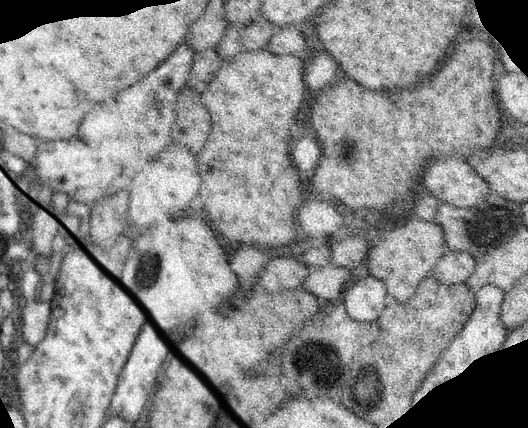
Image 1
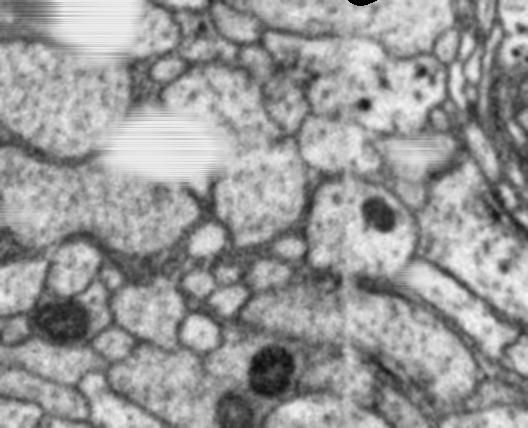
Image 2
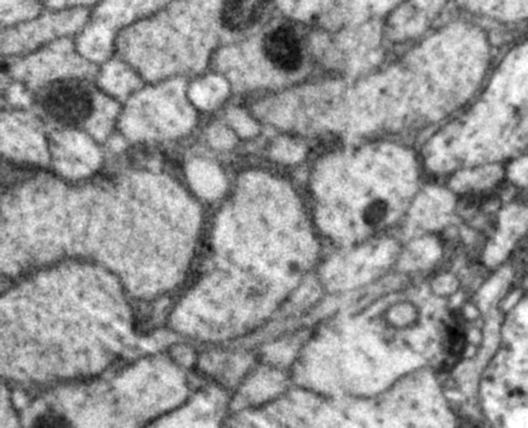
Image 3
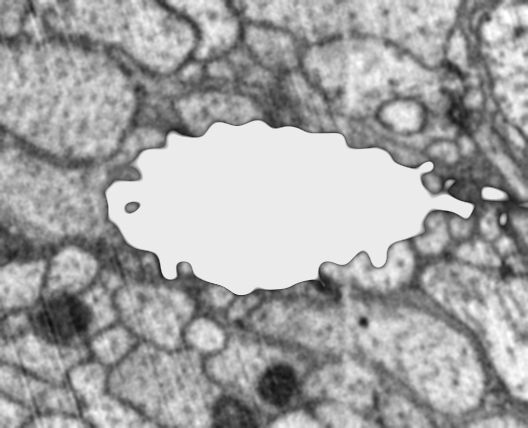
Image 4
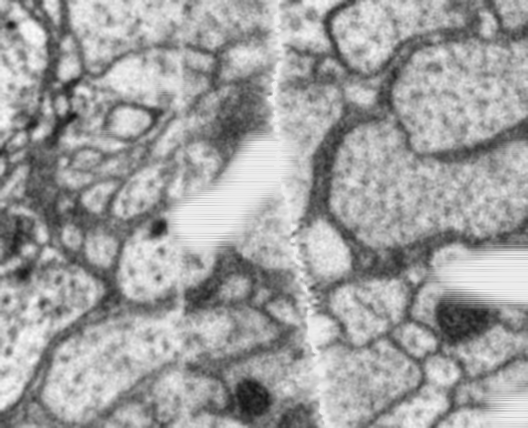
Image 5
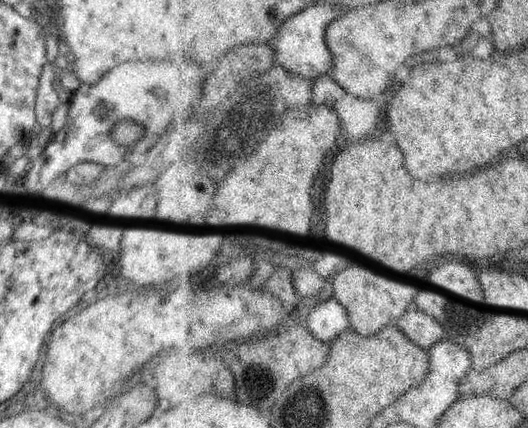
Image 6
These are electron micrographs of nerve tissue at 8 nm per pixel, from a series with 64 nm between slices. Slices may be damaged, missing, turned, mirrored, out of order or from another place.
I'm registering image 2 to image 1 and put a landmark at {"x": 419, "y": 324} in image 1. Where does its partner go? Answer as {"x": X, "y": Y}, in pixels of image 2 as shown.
{"x": 162, "y": 378}

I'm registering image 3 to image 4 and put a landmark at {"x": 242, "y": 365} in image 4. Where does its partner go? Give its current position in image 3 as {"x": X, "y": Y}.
{"x": 247, "y": 62}

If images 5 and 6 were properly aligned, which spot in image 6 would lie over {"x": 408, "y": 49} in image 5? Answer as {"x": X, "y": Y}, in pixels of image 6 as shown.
{"x": 406, "y": 66}

